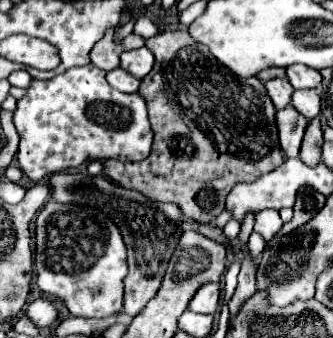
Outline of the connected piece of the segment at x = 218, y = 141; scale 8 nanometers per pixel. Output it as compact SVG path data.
M162 32L146 40L146 46L154 52L156 64L142 78L140 94L148 104L148 116L154 130L152 152L140 162L104 162L104 176L124 186L140 190L146 198L160 198L160 202L176 202L184 216L210 224L222 210L224 200L232 186L238 182L252 182L256 174L258 154L270 154L270 144L280 144L276 128L276 108L268 98L264 82L256 76L240 78L232 74L224 64L212 58L206 46L200 46L188 32Z

